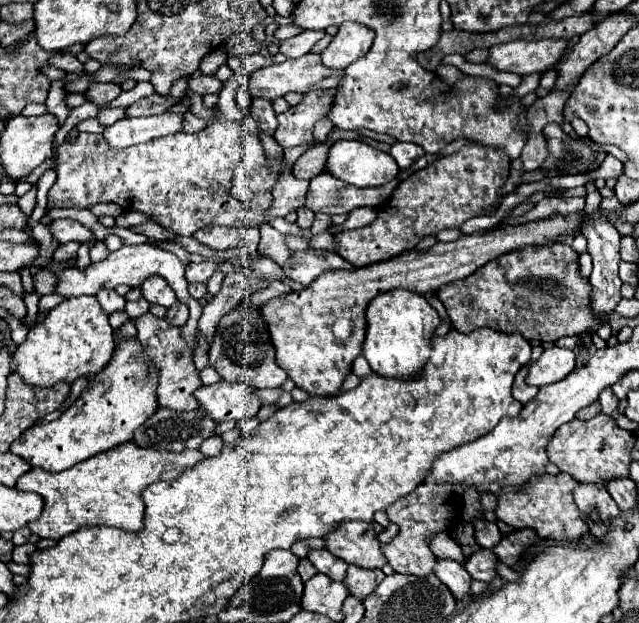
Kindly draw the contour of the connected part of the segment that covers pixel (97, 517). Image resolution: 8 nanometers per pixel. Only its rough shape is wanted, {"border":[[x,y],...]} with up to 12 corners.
{"border":[[128,441],[72,469],[34,467],[16,489],[44,497],[28,525],[58,541],[82,527],[144,527],[142,491],[200,451]]}

